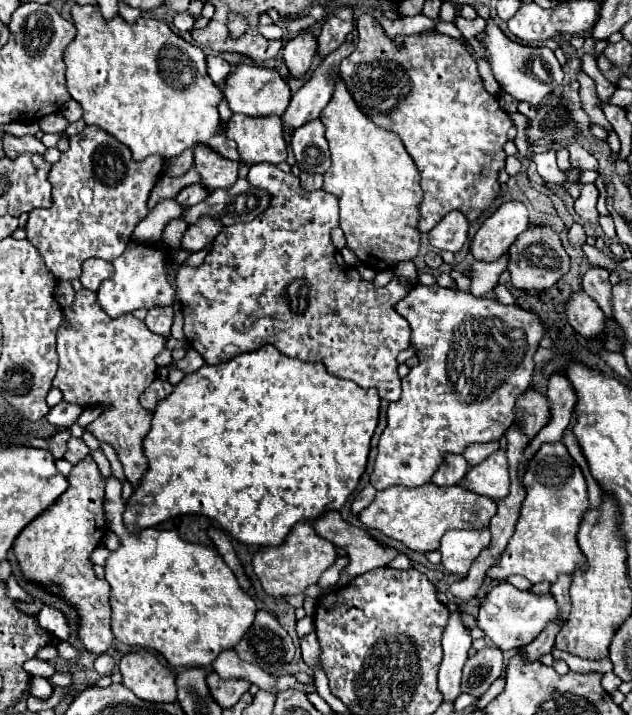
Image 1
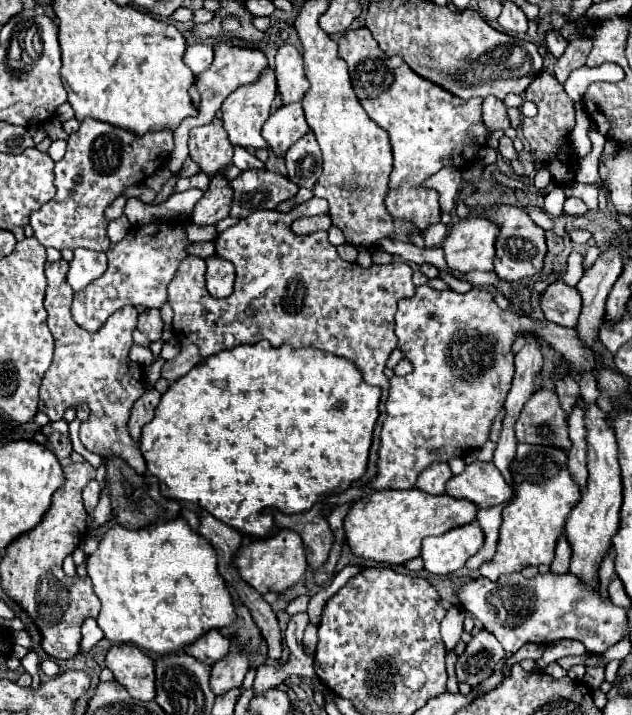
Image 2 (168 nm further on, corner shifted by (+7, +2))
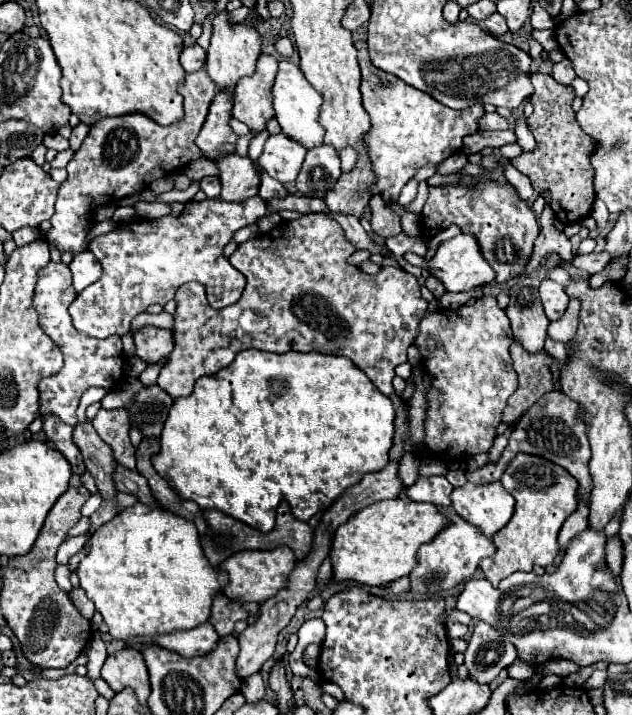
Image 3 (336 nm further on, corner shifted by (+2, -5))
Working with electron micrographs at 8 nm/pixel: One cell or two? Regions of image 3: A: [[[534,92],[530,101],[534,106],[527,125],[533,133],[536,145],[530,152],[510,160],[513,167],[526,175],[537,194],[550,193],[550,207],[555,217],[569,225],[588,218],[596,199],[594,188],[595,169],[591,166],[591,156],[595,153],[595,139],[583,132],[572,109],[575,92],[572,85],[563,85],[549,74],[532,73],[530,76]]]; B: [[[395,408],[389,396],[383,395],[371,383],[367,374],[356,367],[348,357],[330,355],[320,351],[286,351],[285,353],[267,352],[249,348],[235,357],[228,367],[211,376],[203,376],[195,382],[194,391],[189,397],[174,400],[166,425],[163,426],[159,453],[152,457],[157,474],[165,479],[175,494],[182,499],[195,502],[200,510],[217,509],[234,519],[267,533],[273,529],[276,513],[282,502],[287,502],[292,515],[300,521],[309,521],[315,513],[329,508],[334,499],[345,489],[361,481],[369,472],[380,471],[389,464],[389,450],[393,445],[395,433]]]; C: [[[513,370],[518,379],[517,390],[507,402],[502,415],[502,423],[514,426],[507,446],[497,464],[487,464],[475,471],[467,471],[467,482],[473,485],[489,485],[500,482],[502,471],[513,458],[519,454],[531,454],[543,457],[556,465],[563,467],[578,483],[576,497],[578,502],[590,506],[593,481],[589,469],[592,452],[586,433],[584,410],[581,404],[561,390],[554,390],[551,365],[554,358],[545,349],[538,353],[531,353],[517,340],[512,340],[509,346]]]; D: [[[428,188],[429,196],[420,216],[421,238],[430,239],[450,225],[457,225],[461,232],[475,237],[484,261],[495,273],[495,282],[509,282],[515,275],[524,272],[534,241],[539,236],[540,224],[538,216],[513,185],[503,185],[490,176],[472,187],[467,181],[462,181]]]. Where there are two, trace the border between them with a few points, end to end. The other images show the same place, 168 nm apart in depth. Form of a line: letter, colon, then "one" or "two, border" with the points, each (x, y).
A: one
B: one
C: two, border (554, 390), (545, 392), (512, 424)
D: one

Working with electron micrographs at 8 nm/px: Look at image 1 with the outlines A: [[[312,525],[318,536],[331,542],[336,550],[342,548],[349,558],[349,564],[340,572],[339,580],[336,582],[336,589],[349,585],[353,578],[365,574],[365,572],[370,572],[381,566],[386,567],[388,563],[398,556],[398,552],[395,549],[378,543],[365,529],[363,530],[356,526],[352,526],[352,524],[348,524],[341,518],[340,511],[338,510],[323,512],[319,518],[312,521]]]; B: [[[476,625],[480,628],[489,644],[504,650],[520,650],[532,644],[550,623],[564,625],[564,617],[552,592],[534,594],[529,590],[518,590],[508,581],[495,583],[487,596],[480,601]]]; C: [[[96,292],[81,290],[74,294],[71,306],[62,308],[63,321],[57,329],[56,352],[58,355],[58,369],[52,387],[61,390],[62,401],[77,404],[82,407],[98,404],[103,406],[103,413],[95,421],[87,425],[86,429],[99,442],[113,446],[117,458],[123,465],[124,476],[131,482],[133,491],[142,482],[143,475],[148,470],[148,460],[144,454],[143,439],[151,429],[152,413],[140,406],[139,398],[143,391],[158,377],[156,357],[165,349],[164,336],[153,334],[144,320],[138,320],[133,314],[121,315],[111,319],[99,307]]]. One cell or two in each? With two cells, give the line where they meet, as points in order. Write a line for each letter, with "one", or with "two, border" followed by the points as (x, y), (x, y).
A: one
B: one
C: one

